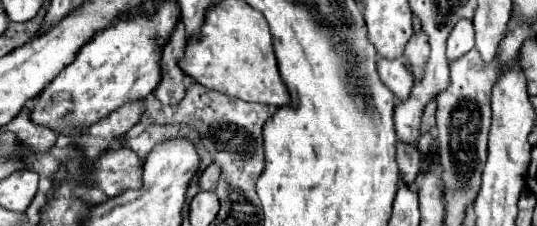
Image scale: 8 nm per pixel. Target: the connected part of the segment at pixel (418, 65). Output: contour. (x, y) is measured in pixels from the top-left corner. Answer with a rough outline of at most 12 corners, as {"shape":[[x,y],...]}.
{"shape":[[414,35],[404,57],[408,59],[414,81],[422,79],[430,47],[426,35]]}

